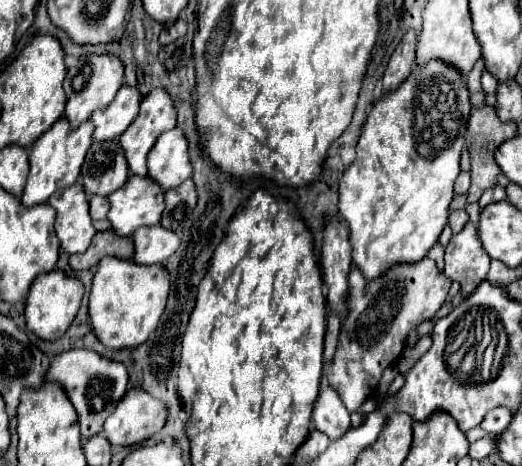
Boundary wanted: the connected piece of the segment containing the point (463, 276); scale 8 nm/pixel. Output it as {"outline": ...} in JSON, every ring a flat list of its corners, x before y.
{"outline":[[470,222,460,234,454,234,444,250,444,274,458,282,462,288,462,298,468,298,488,274,490,258,484,252,476,228]]}

